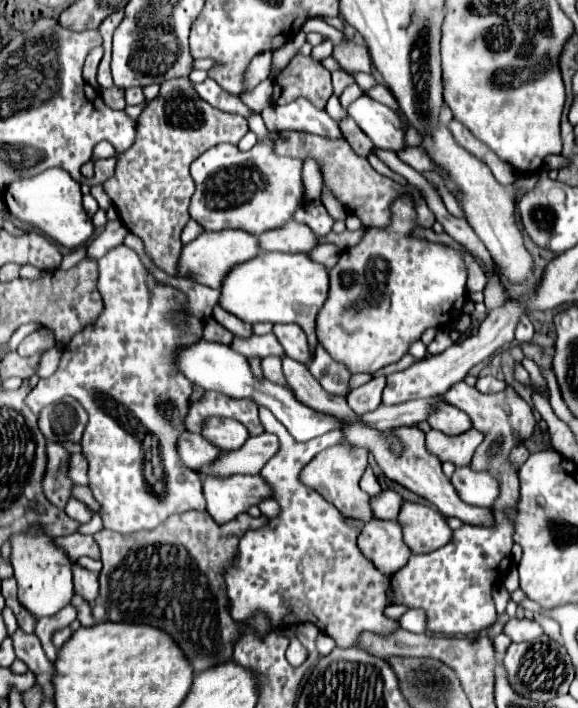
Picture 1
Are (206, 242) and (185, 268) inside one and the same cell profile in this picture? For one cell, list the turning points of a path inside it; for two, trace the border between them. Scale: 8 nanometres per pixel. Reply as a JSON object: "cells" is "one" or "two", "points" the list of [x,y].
{"cells":"one","points":[[193,261]]}

